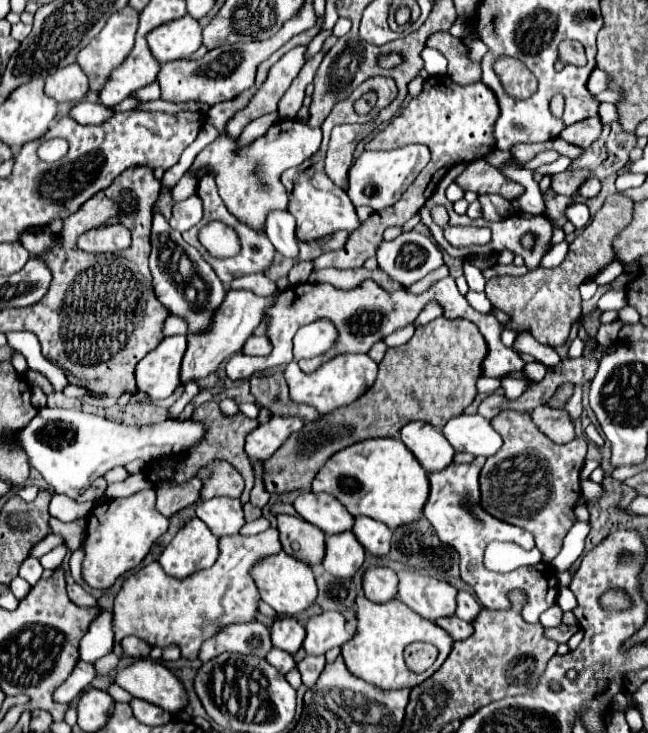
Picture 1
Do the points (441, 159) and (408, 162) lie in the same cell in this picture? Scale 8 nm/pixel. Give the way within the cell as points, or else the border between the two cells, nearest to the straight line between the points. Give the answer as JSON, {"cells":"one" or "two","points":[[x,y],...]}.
{"cells":"two","points":[[383,151],[403,148],[410,144],[423,144],[430,150],[430,161],[426,167],[423,167],[416,180],[406,190]]}

